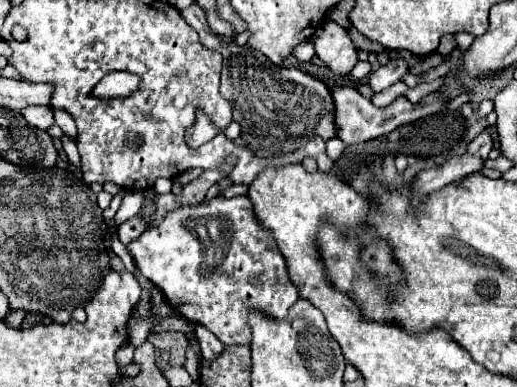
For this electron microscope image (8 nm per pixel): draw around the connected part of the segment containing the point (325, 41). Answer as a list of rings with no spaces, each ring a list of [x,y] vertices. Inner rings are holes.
[[[324,21],[322,27],[316,29],[312,41],[316,47],[316,55],[336,75],[348,75],[358,63],[356,47],[338,23]]]

